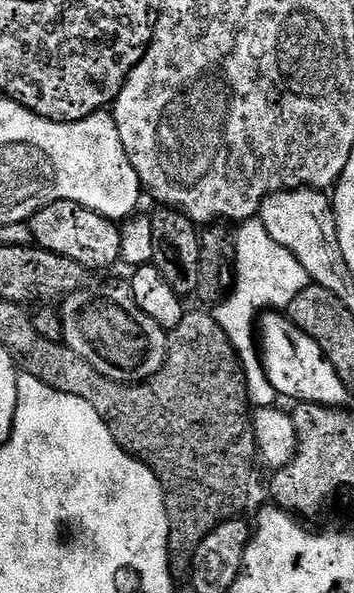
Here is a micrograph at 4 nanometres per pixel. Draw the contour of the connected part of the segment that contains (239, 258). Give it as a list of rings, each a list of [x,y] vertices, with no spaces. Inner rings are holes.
[[[252,219],[238,226],[239,234],[233,237],[233,265],[237,270],[237,280],[233,291],[225,300],[220,300],[211,314],[219,326],[234,341],[241,337],[254,336],[258,315],[266,309],[285,309],[295,301],[296,296],[311,283],[310,275],[299,258],[285,246],[267,235],[262,221]],[[239,277],[239,282],[238,281]]]

